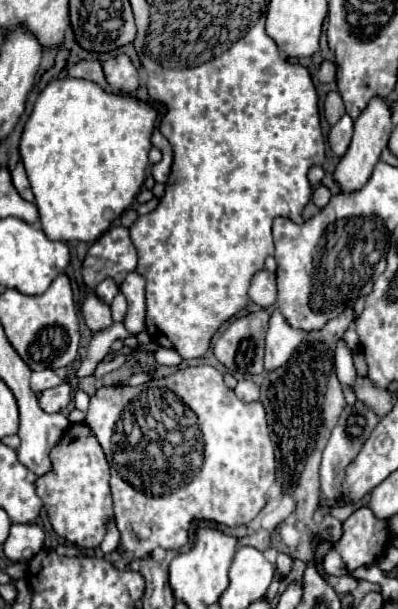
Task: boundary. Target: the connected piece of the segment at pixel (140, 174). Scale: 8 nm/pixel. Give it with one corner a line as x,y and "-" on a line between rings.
59,79
39,93
21,135
19,155
35,195
41,229
49,239
93,243
123,215
145,181
155,119
157,111
151,105
109,95
97,83
83,79

